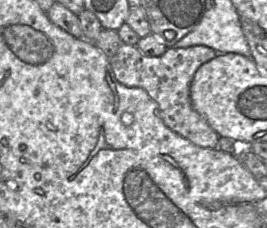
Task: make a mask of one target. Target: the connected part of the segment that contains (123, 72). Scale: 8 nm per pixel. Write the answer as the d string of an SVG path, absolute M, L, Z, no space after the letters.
M123 43L117 53L110 58L110 66L118 82L127 87L141 87L158 106L158 113L165 125L188 139L193 144L204 148L216 148L219 135L208 122L193 109L190 99L190 85L198 68L213 59L217 53L203 45L185 48L167 48L157 57L144 55L136 45Z

